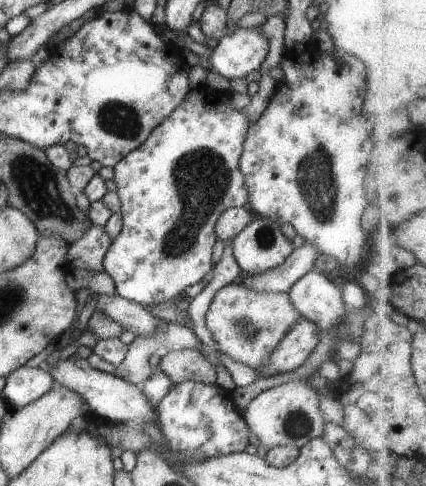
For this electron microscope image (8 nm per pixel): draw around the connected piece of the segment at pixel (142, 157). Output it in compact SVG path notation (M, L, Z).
M203 84L189 90L184 96L183 102L148 134L147 140L144 140L135 150L128 152L116 162L112 170L114 173L112 180L116 185L115 192L121 205L119 214L122 216L122 229L118 232L118 236L111 241L110 247L103 257L103 272L114 282L115 294L122 296L125 300L138 303L142 307L175 301L184 296L186 287L197 283L213 268L211 249L216 241L213 234L213 225L216 218L224 210L231 207L242 207L247 202L247 191L244 188L245 185L242 174L239 172L238 164L249 127L249 123L241 114L241 110L232 110L227 104L225 93L215 92Z

